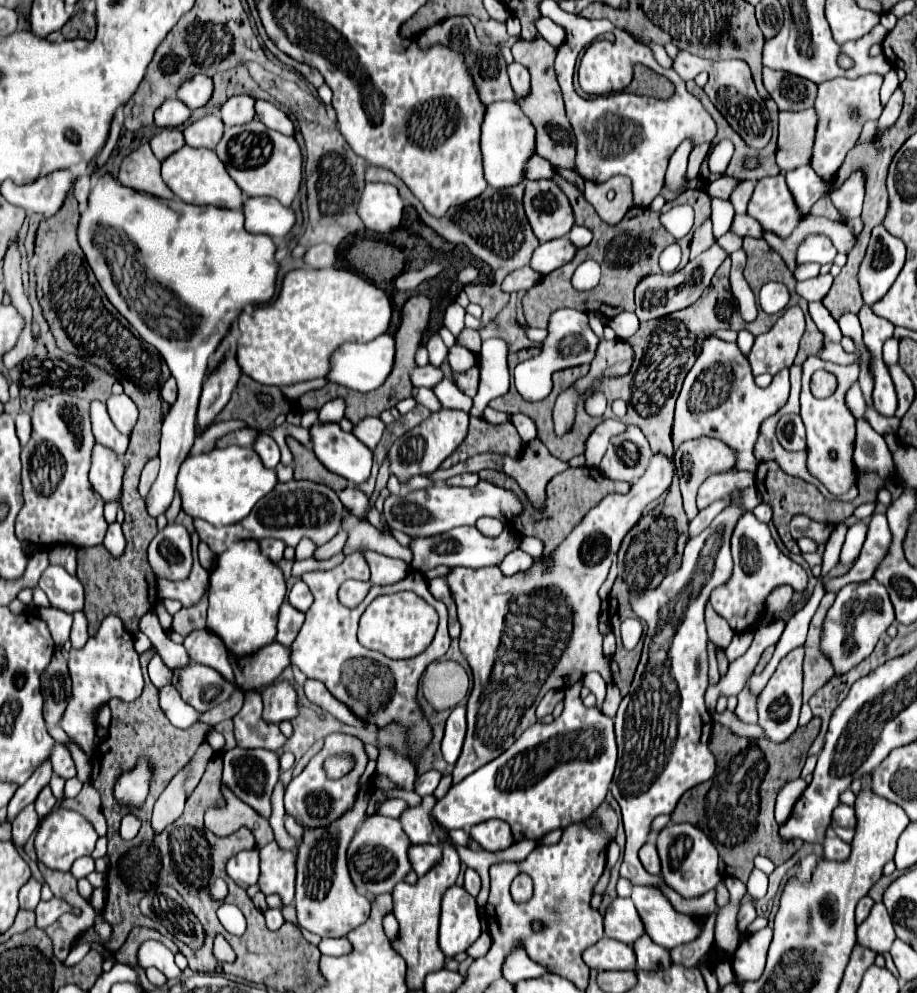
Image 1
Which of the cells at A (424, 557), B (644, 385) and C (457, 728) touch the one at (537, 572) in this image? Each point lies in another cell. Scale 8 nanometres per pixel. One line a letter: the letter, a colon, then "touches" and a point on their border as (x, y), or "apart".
A: touches (475, 567)
B: touches (663, 456)
C: touches (464, 736)

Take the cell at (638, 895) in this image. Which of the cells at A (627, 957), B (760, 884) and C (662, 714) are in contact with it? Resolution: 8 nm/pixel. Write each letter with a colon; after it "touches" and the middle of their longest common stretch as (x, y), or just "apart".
A: apart
B: apart
C: touches (666, 898)

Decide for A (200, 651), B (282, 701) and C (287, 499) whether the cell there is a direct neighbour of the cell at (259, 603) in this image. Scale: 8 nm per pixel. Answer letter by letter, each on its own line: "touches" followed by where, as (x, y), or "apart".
A: touches (219, 638)
B: apart
C: touches (235, 543)

